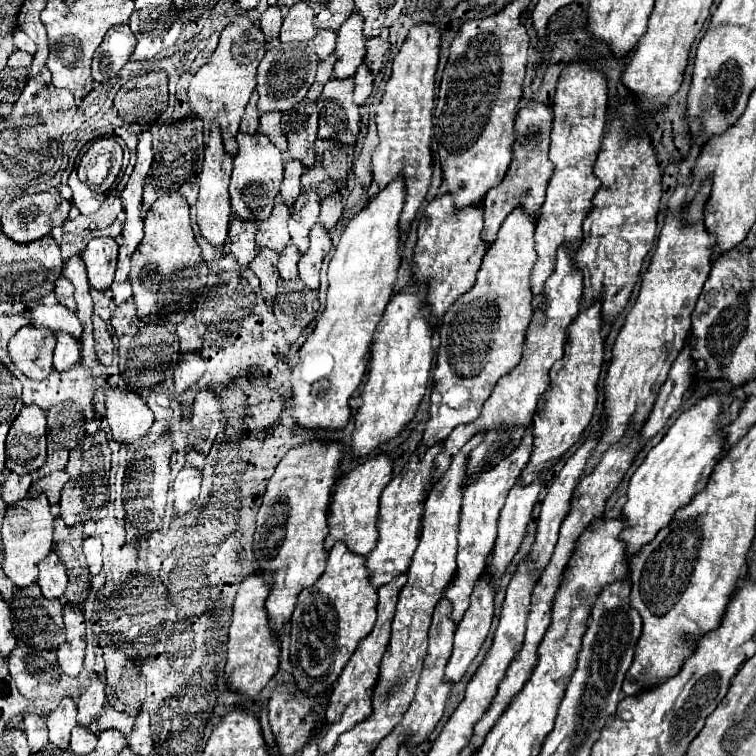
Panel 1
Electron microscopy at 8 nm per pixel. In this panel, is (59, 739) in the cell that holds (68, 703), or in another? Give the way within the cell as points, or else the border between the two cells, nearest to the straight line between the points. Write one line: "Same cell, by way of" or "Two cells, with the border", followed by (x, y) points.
Same cell, by way of (63, 720)

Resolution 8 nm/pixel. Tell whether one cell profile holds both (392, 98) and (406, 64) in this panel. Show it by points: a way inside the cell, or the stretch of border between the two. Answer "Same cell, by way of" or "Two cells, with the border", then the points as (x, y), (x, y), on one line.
Same cell, by way of (397, 81)

